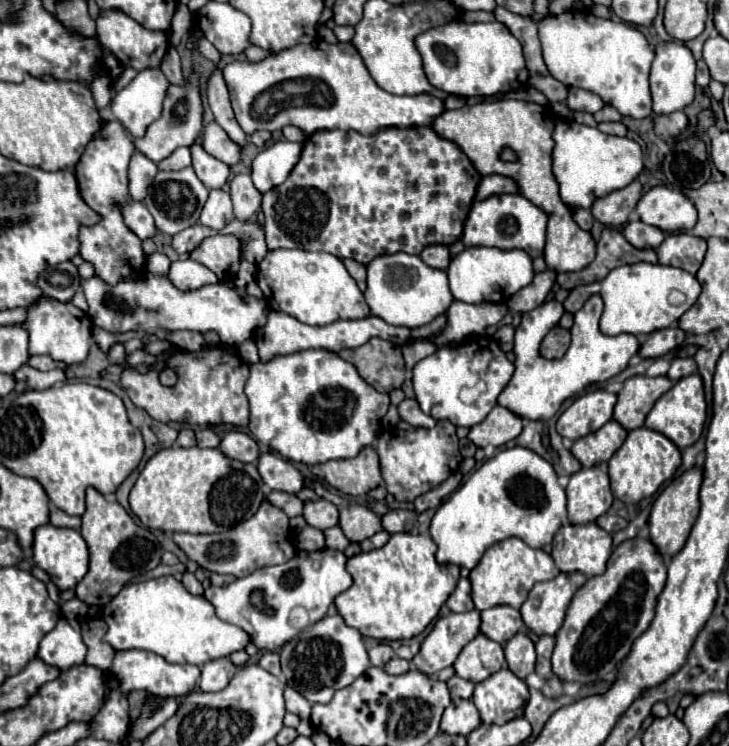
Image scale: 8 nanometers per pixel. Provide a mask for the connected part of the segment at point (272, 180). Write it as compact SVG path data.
M277 141L269 145L265 151L261 151L253 159L253 169L251 169L251 179L253 185L259 193L267 193L273 187L281 185L295 163L299 161L301 153L301 143L291 143L291 141Z

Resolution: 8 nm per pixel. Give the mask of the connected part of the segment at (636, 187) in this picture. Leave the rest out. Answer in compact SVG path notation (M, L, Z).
M635 179L625 189L613 191L613 193L597 199L591 205L591 213L597 221L601 221L607 227L621 227L623 223L627 223L627 217L635 209L641 193L643 193L643 187L641 187L639 179Z

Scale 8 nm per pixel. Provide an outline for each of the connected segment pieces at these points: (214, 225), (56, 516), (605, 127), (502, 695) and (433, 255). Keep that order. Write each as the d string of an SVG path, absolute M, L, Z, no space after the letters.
M223 189L209 191L209 199L201 211L201 223L205 227L219 231L231 219L233 219L233 205L231 205L231 197L227 197L227 191L223 191Z
M55 505L49 507L49 517L51 517L51 525L55 527L71 527L71 529L79 529L81 527L81 517L73 517L73 515L67 515L65 511L57 509Z
M599 123L597 125L599 131L603 133L611 133L611 135L619 135L619 137L625 137L627 135L627 129L623 123Z
M507 667L475 685L471 701L479 709L483 723L503 725L523 715L529 689L523 679L515 677Z
M427 245L423 251L421 251L421 259L429 265L429 267L435 267L435 269L447 269L449 261L451 261L451 255L449 255L449 249L445 245Z

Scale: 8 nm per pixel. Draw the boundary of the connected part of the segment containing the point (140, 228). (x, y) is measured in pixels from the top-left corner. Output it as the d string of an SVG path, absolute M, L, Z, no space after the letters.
M129 199L123 205L123 219L127 223L127 227L139 237L139 239L151 239L157 235L157 227L155 221L151 217L151 213L147 211L147 207L143 203L137 203L133 199Z

